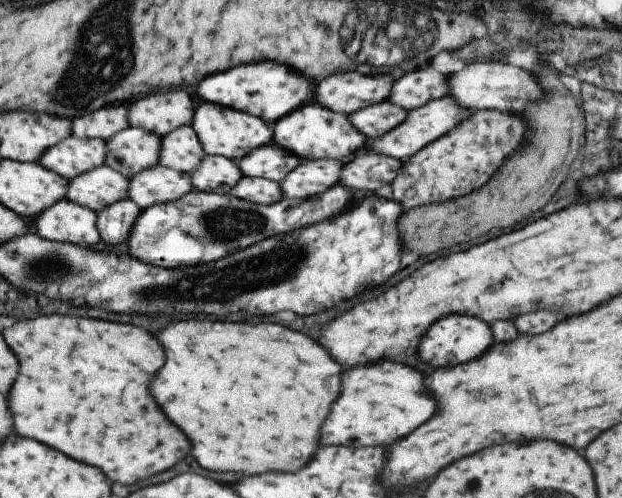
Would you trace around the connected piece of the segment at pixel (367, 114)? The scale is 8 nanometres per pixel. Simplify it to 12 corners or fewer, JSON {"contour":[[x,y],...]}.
{"contour":[[388,99],[348,115],[369,139],[405,121],[409,110]]}

